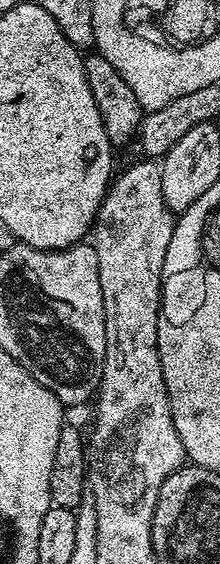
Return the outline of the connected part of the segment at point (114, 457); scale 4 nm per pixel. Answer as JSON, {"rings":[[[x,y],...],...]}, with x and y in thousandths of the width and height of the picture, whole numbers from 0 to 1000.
{"rings":[[[686,280],[636,285],[636,291],[586,293],[545,312],[536,307],[509,317],[423,399],[423,434],[473,523],[473,564],[486,567],[486,619],[468,668],[455,670],[427,711],[432,754],[414,759],[414,773],[405,766],[386,858],[405,867],[405,885],[441,904],[441,931],[468,929],[468,943],[559,943],[559,950],[632,950],[632,943],[668,943],[668,922],[695,926],[732,862],[791,837],[836,828],[850,816],[850,800],[786,748],[777,697],[750,684],[723,633],[732,612],[714,606],[750,443],[768,443],[795,390],[732,344],[736,296]]]}

